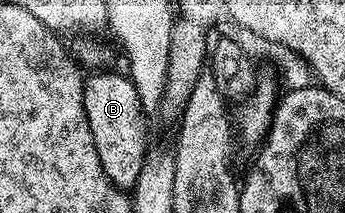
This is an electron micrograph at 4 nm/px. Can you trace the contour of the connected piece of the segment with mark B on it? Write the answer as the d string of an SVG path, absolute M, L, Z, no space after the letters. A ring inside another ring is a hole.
M113 69L90 75L93 76L85 79L83 109L87 113L87 125L91 125L91 137L95 141L95 153L99 153L99 165L103 165L103 173L111 177L117 187L136 188L139 173L150 150L149 127L145 124L147 112L141 103L141 92L135 89L128 74L116 75Z

